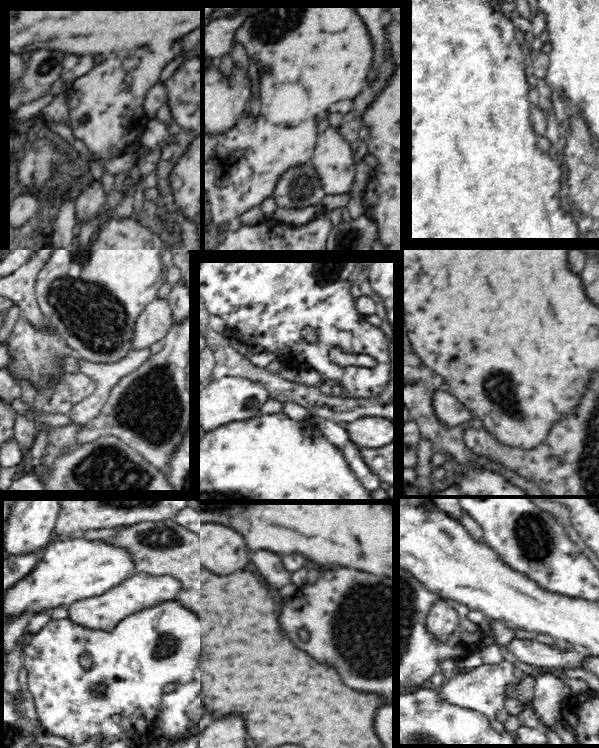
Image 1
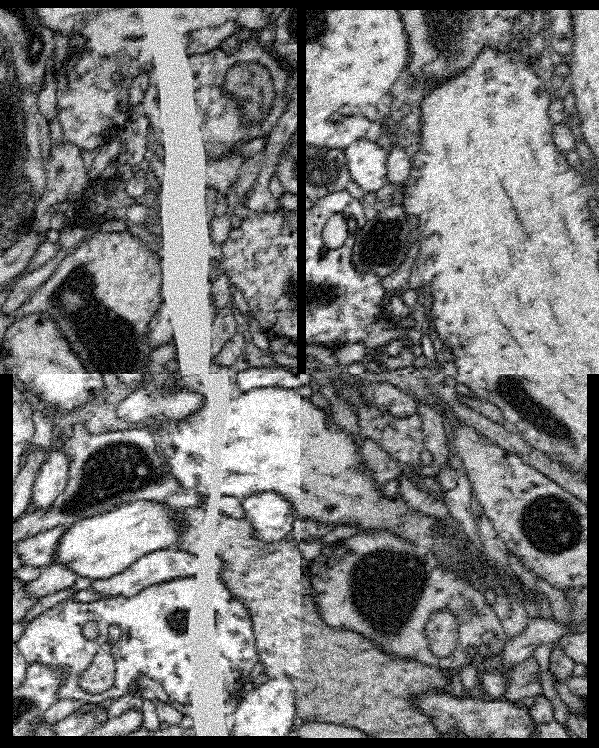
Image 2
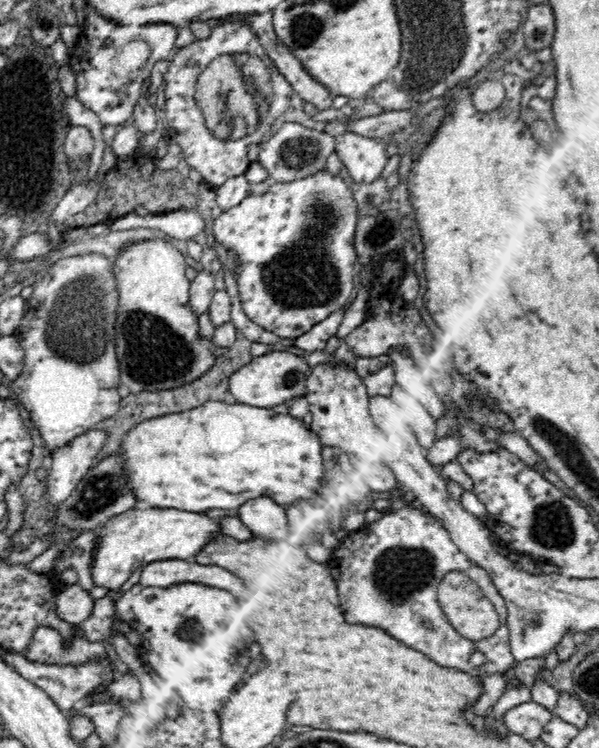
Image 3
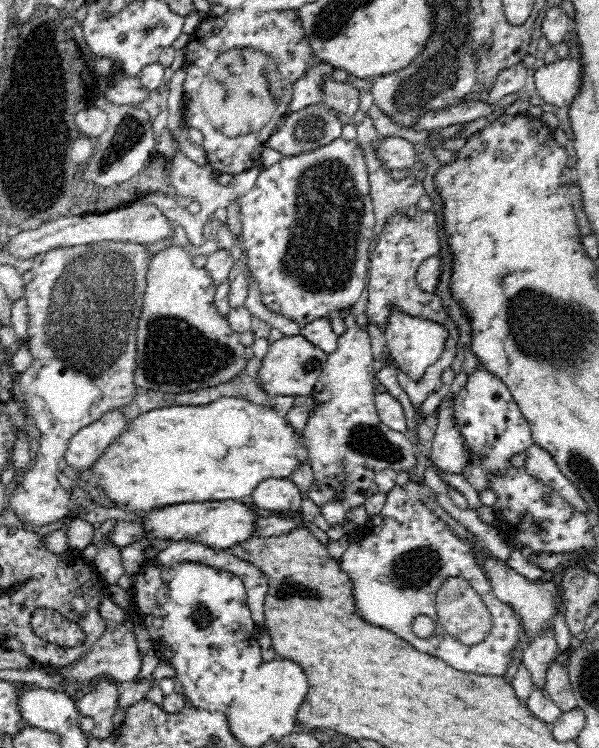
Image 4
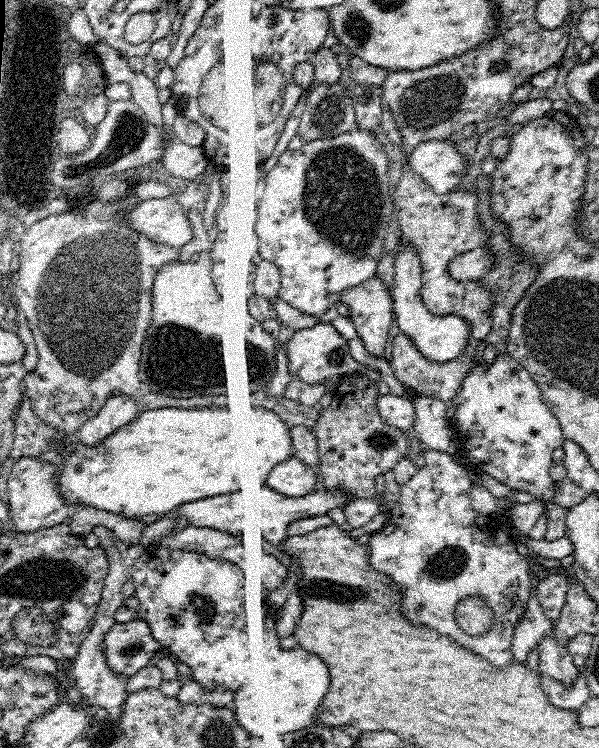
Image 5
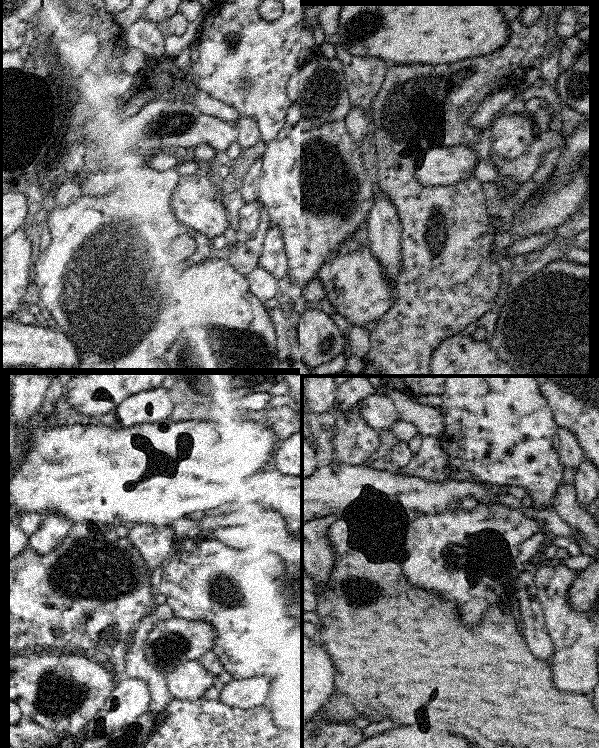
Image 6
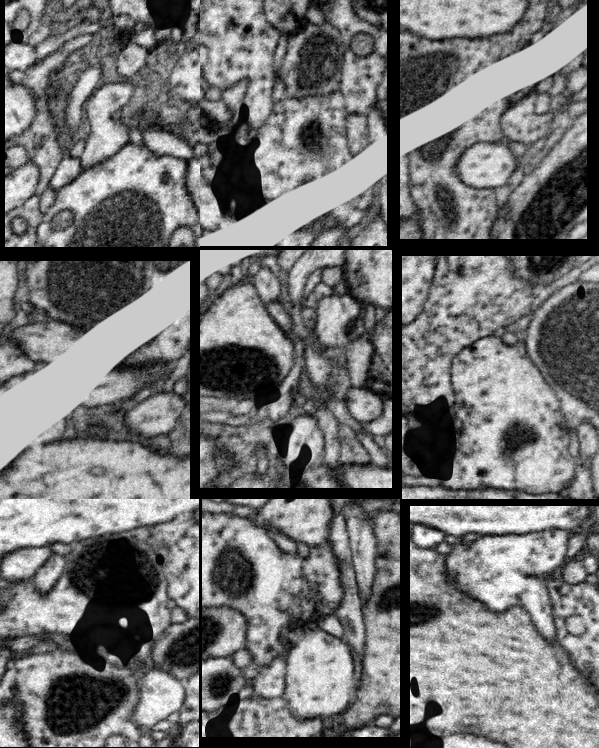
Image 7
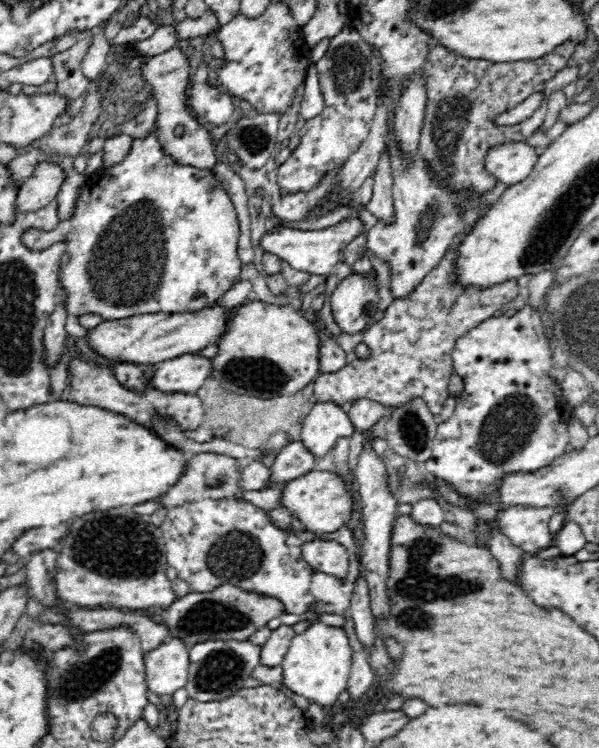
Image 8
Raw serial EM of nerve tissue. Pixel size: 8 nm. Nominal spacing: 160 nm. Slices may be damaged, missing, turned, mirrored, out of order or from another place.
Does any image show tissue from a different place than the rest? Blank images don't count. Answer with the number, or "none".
none

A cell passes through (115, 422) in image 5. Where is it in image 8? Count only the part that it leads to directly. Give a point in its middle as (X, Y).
(186, 374)

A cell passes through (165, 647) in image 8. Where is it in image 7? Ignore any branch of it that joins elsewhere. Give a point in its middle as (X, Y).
(161, 694)

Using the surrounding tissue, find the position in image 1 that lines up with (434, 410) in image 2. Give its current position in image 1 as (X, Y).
(429, 418)

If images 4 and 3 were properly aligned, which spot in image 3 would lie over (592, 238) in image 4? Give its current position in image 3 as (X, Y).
(595, 233)

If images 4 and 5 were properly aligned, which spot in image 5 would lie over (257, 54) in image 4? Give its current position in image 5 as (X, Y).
(268, 54)

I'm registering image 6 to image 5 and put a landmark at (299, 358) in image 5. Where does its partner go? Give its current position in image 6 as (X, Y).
(289, 345)

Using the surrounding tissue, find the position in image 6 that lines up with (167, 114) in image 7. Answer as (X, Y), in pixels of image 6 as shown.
(173, 119)

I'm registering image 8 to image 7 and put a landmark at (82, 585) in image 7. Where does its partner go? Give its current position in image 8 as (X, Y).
(68, 565)

